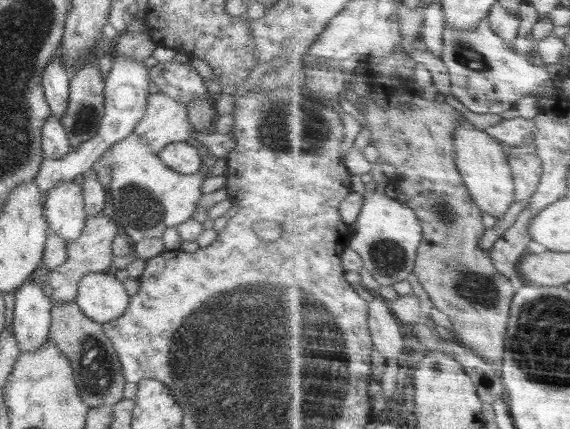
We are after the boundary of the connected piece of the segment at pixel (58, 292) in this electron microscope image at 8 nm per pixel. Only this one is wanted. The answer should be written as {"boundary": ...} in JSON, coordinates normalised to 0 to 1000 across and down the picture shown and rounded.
{"boundary":[[[182,497],[151,503],[149,529],[142,548],[116,571],[118,604],[112,615],[93,625],[84,641],[84,662],[89,664],[93,681],[89,711],[111,711],[111,704],[130,702],[137,681],[137,660],[146,641],[156,634],[196,632],[195,601],[196,562],[211,541],[209,527]]]}

